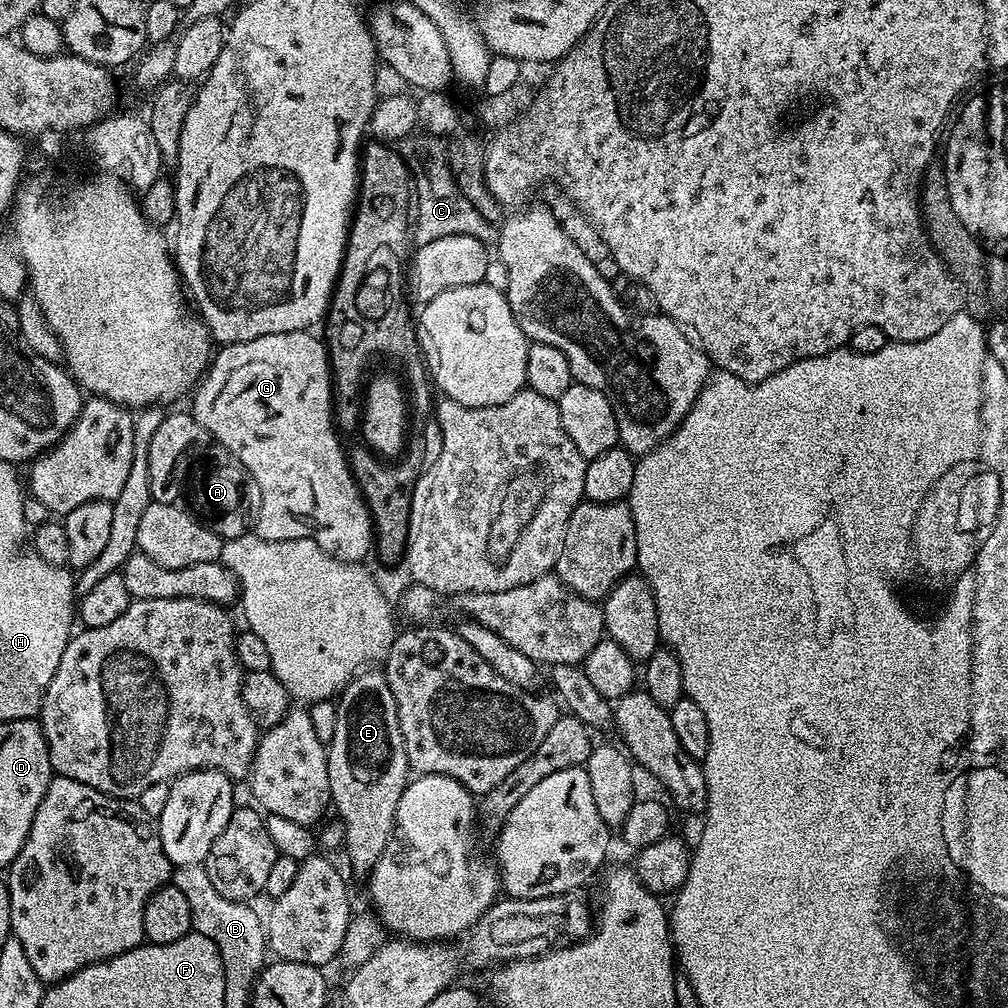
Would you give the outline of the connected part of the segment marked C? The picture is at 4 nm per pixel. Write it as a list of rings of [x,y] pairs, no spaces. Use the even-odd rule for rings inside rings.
[[[417,130],[395,141],[394,147],[406,162],[414,185],[414,227],[410,240],[416,248],[426,246],[426,242],[434,242],[434,238],[444,238],[446,234],[466,234],[485,242],[497,239],[497,229],[489,220],[482,218],[476,205],[457,186],[448,165],[448,145],[441,137]]]

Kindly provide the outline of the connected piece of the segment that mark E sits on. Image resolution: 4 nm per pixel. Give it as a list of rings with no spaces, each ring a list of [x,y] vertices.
[[[361,670],[353,676],[336,700],[338,726],[334,726],[334,738],[326,746],[328,753],[328,777],[330,778],[330,804],[342,821],[346,835],[342,845],[348,851],[348,864],[352,872],[361,878],[371,876],[374,866],[389,851],[392,832],[397,831],[396,811],[405,788],[410,783],[410,769],[406,758],[406,742],[402,742],[402,726],[398,726],[398,706],[383,671]]]

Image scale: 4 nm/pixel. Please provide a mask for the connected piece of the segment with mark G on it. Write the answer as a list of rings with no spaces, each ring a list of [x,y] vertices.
[[[311,331],[278,332],[276,334],[262,334],[258,338],[250,338],[246,342],[225,344],[211,357],[210,363],[194,389],[191,397],[190,411],[196,417],[209,437],[225,452],[230,453],[240,463],[241,469],[258,482],[258,490],[262,494],[260,512],[254,518],[255,535],[264,540],[313,540],[322,551],[333,556],[335,560],[360,562],[364,555],[371,553],[374,548],[372,535],[372,517],[368,515],[368,506],[360,494],[360,487],[352,477],[352,469],[348,467],[345,449],[340,449],[340,440],[336,437],[337,425],[334,423],[334,381],[330,375],[328,350],[325,341],[319,335],[311,336]]]

